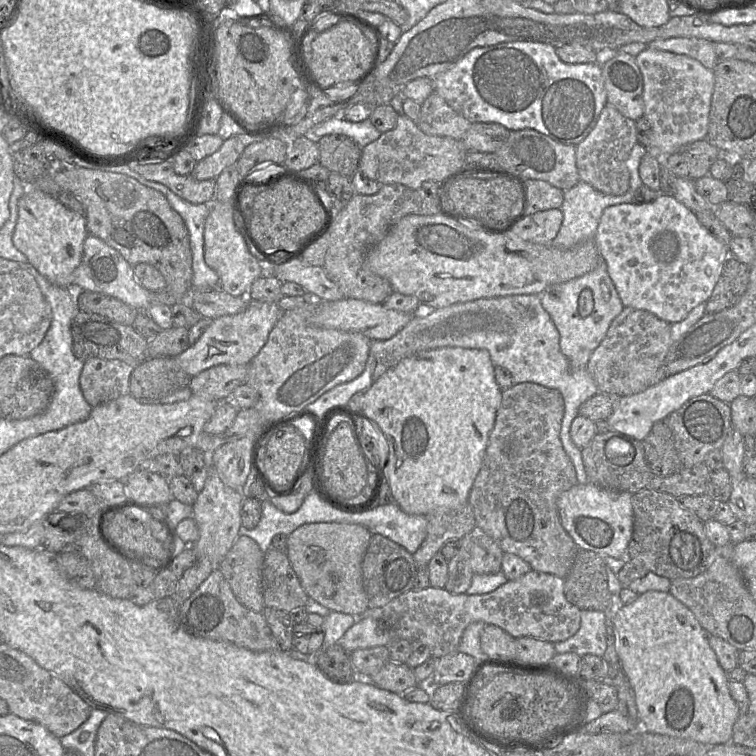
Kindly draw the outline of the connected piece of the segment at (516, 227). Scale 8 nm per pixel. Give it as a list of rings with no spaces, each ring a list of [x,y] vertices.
[[[559,208],[524,214],[510,228],[510,232],[521,240],[539,245],[549,245],[557,236],[563,222]]]

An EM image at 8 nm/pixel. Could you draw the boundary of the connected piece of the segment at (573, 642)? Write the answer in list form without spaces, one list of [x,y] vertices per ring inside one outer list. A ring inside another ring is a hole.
[[[581,610],[579,630],[570,638],[555,642],[557,653],[573,652],[580,657],[593,654],[603,657],[607,648],[605,614],[596,610]]]

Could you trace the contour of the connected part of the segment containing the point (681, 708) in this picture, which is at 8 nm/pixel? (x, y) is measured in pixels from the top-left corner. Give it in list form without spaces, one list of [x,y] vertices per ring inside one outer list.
[[[647,591],[640,594],[633,602],[624,604],[614,615],[615,648],[620,658],[623,671],[634,690],[635,701],[642,729],[681,738],[688,738],[702,743],[719,744],[732,741],[733,725],[738,719],[740,710],[729,691],[727,672],[720,666],[716,653],[708,642],[708,634],[700,625],[691,610],[677,600],[670,592]]]

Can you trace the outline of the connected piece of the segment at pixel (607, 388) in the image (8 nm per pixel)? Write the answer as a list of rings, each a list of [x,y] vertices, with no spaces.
[[[624,307],[586,365],[598,391],[621,398],[641,393],[665,379],[663,364],[672,345],[670,325],[650,312]]]

